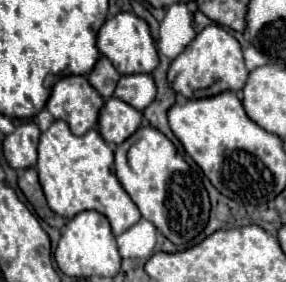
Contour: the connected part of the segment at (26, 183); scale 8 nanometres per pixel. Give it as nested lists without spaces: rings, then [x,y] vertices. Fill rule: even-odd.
[[[28,168],[28,170],[24,170],[24,172],[20,174],[18,186],[20,186],[20,190],[24,192],[24,196],[28,198],[28,202],[34,206],[36,214],[38,214],[44,222],[48,222],[48,224],[54,226],[54,228],[62,228],[62,226],[64,226],[64,218],[60,218],[58,214],[54,214],[54,212],[48,208],[46,198],[44,198],[44,192],[42,192],[42,186],[40,186],[40,182],[38,182],[38,172],[36,172],[34,168]]]

